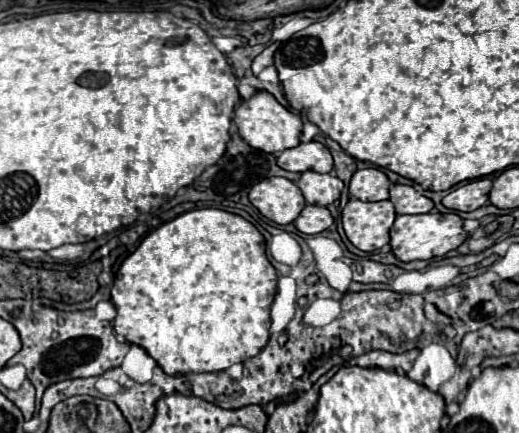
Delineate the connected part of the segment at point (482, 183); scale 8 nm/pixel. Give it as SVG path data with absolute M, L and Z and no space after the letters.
M476 178L452 188L444 198L442 204L454 212L470 212L488 202L488 192L492 188L490 178Z

